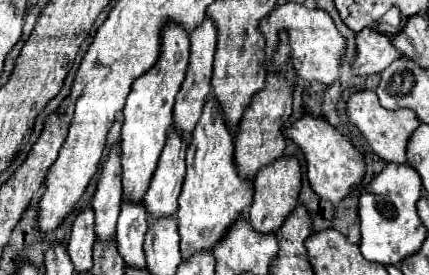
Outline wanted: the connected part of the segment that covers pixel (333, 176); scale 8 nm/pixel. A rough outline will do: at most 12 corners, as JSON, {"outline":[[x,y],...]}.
{"outline":[[326,120],[282,128],[304,154],[312,190],[340,202],[364,176],[362,154]]}

